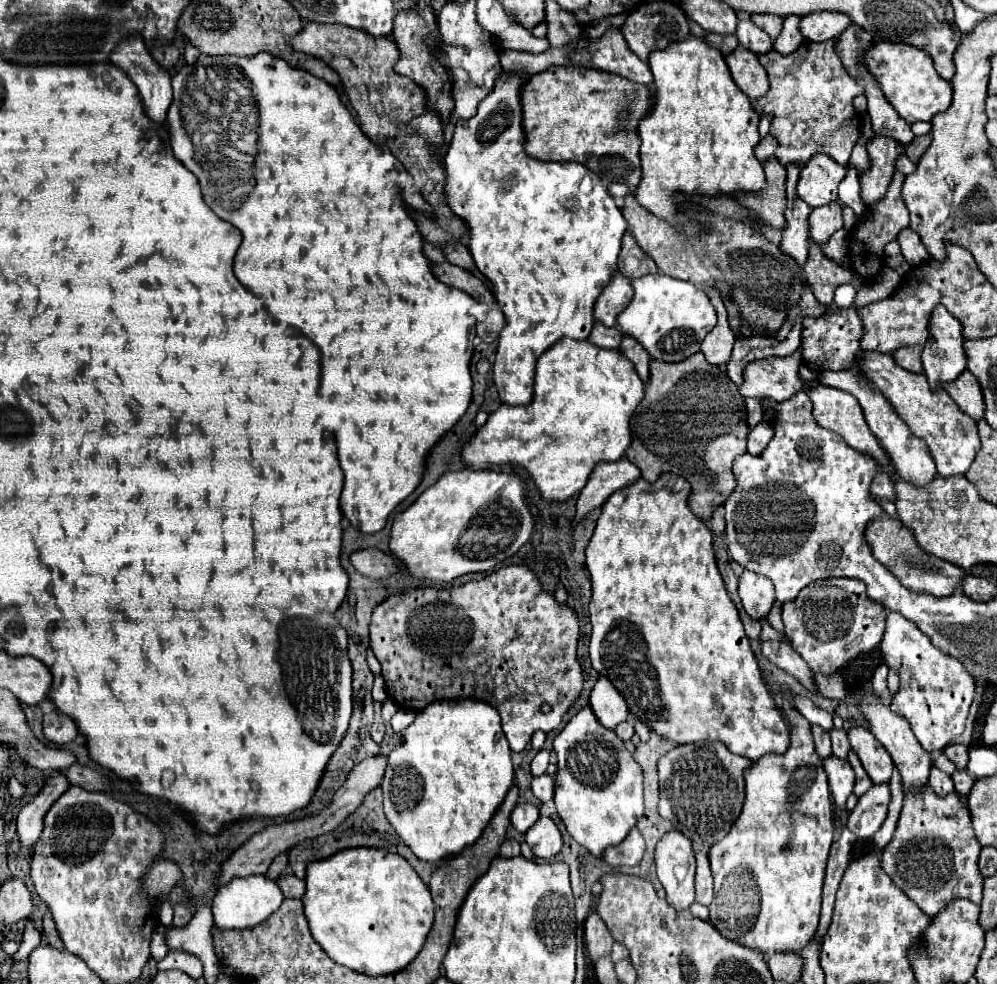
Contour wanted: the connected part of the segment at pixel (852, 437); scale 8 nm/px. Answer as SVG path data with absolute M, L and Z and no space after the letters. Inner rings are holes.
M817 382L817 384L811 384L805 392L807 392L807 396L809 396L811 402L813 402L813 418L815 418L823 428L841 434L841 436L845 438L845 442L847 442L851 448L855 448L855 450L859 450L859 452L871 454L871 456L883 466L883 470L893 476L893 468L891 468L891 464L889 464L889 458L887 458L885 450L881 448L881 444L879 444L879 442L875 440L875 436L871 434L871 430L869 430L865 418L863 418L863 410L861 410L861 406L859 406L859 402L857 402L855 396L847 394L845 390L837 390L837 388L819 384L819 382Z

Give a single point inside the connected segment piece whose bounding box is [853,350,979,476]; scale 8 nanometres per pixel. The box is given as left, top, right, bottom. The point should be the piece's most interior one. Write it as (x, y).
(952, 436)

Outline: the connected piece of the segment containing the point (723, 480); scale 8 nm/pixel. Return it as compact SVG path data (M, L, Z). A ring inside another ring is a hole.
M697 352L677 364L667 364L661 360L651 362L651 384L645 388L645 398L631 418L633 440L625 456L641 470L641 476L649 482L653 482L663 472L673 472L689 480L693 488L689 506L697 518L709 520L715 508L725 504L725 500L737 486L731 466L735 456L747 452L747 434L747 408L737 384L727 376L727 372L723 372L719 366L709 364L705 356Z

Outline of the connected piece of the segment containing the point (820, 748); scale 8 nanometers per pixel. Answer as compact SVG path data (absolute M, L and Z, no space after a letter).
M813 726L811 728L811 734L813 734L813 740L815 740L815 752L825 760L831 756L831 738L829 738L829 732L823 730L821 726Z

